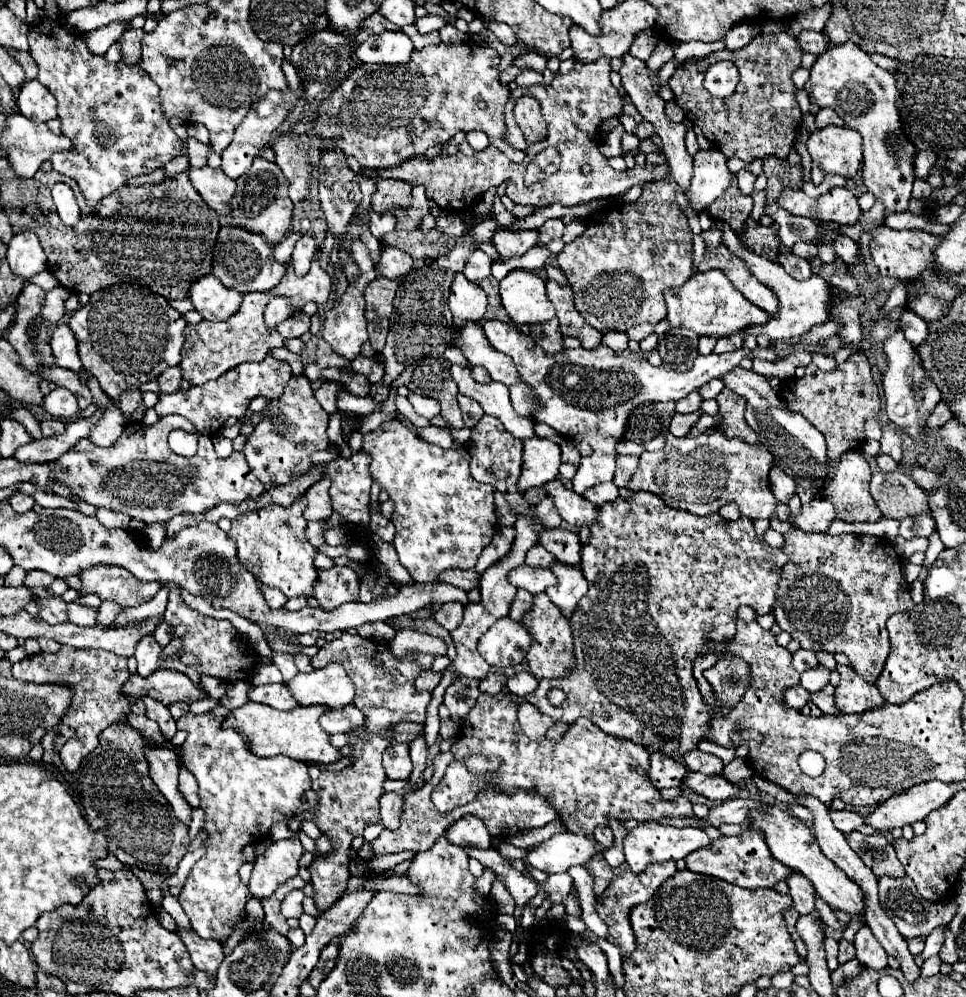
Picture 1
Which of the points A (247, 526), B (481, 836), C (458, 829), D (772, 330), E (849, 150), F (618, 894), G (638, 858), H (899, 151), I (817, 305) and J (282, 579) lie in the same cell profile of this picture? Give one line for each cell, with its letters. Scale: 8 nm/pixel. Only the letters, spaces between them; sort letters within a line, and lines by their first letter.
A J
B C
D I
E
F
G
H

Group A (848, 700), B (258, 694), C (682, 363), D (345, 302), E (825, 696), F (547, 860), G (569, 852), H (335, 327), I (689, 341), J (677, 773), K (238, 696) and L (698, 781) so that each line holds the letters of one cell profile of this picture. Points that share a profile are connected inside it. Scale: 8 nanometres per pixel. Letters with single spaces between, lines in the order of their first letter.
A
B
C I
D H
E
F G
J
K
L

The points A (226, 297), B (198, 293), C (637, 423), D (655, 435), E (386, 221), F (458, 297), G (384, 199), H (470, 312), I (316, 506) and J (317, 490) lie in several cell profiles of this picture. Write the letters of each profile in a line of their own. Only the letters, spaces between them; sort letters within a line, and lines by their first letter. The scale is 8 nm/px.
A B
C D
E
F H
G
I J

